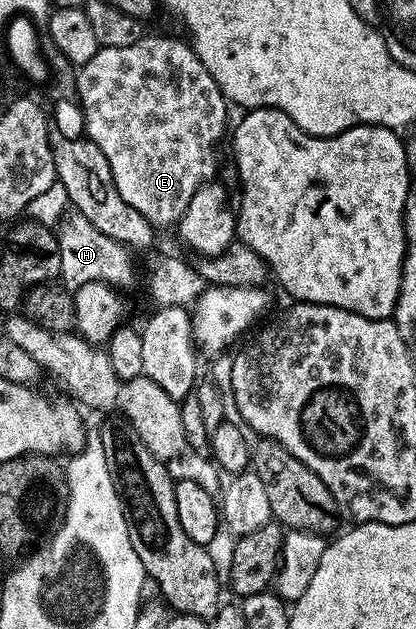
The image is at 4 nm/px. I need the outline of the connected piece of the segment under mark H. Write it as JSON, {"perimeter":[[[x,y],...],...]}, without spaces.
{"perimeter":[[[70,210],[57,229],[58,247],[60,249],[60,282],[70,291],[76,291],[85,284],[108,283],[118,290],[129,288],[135,281],[135,267],[131,261],[130,248],[125,247],[114,238],[100,233],[95,225],[79,214]]]}

